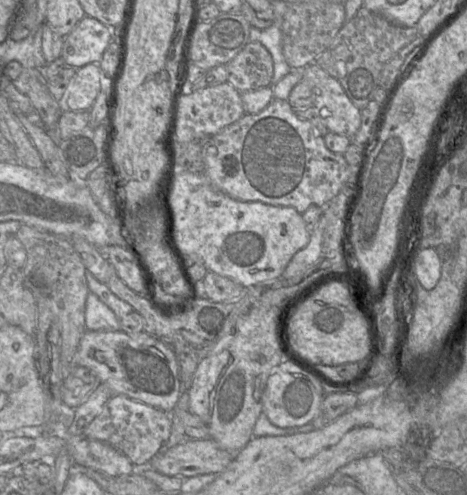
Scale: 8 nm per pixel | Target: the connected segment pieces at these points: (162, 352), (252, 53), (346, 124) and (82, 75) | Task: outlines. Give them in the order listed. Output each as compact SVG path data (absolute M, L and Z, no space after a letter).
M86 330L75 355L75 366L91 370L113 394L123 394L169 414L182 393L175 353L146 332L128 335L122 331Z
M249 42L227 65L227 81L239 92L270 86L273 59L259 42Z
M315 62L303 69L303 80L312 83L314 106L329 132L352 141L361 125L361 110L351 102L340 83Z
M97 64L77 69L62 111L89 111L100 91L107 89L108 79Z

